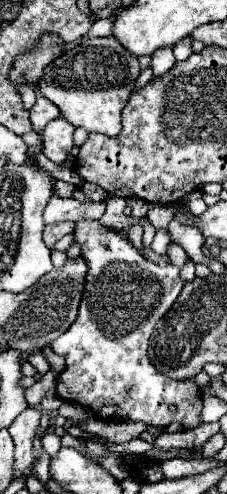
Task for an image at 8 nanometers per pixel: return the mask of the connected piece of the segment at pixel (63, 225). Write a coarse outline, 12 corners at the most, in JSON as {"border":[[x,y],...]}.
{"border":[[74,222],[48,224],[44,242],[48,248],[72,234]]}

